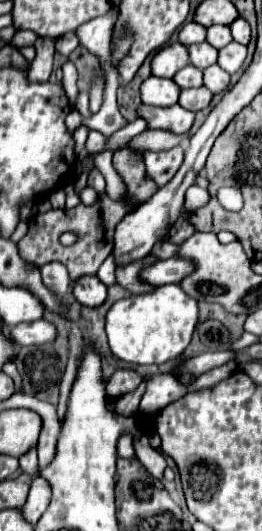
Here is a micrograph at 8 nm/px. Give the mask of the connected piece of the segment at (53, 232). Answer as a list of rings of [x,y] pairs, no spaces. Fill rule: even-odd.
[[[108,195],[100,197],[96,201],[96,205],[86,207],[86,205],[76,205],[74,209],[52,209],[48,213],[38,213],[32,221],[30,221],[30,229],[26,233],[26,237],[18,243],[20,249],[20,257],[36,267],[50,263],[54,259],[62,261],[70,273],[70,281],[76,283],[80,277],[86,275],[96,275],[98,267],[102,265],[104,257],[108,257],[108,253],[112,251],[112,233],[116,223],[124,217],[124,213],[128,213],[128,205],[120,205],[114,201],[108,201]],[[64,231],[72,231],[78,235],[78,241],[70,247],[64,247],[58,243],[58,237]]]

